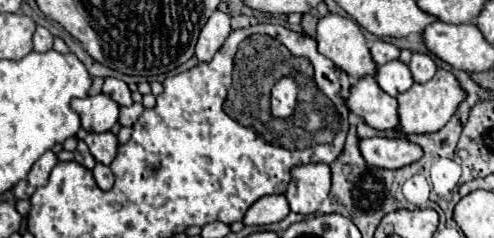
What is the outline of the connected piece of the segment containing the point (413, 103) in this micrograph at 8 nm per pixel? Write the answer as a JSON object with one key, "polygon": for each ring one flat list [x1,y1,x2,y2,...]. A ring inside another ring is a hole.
{"polygon":[[437,70,437,74,425,84,413,84,407,92,397,96,399,104,399,130,403,134,431,134,441,130,449,118,455,114,457,106,465,98,463,88,459,86,457,78,447,70]]}

